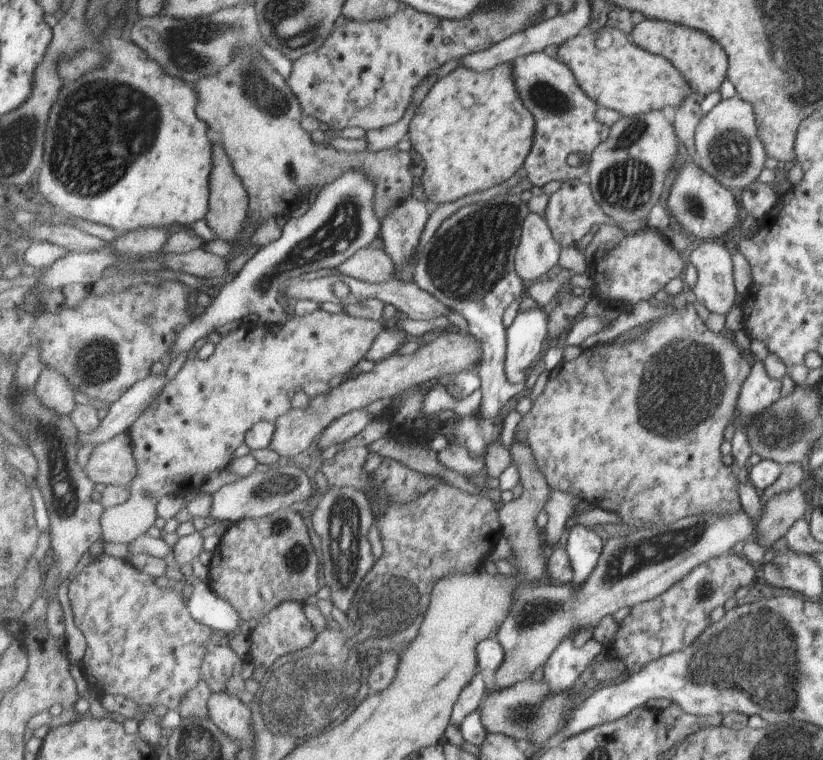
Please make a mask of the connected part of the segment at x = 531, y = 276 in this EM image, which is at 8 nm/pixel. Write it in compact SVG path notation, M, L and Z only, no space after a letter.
M531 213L525 219L516 252L519 276L527 282L536 282L552 275L558 270L561 247L545 215Z

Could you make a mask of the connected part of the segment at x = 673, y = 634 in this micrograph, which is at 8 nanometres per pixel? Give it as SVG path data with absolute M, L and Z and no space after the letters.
M731 550L721 556L711 557L694 566L689 574L661 595L632 606L629 613L618 622L612 640L603 647L610 649L614 654L613 659L621 660L625 670L631 674L652 660L691 646L711 626L709 613L713 608L729 600L737 588L751 587L756 574L753 570L753 564Z

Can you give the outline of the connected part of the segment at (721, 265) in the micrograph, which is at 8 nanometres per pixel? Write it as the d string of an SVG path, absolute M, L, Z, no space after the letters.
M713 240L696 241L686 253L689 264L696 270L696 281L691 289L696 300L709 312L727 314L736 290L731 278L731 260L725 247Z

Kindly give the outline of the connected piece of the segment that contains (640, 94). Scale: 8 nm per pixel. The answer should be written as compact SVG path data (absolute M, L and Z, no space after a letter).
M604 27L587 36L577 35L559 50L561 61L569 65L582 89L598 106L617 111L623 117L661 110L671 113L691 92L686 78L670 61L639 48L615 27Z

